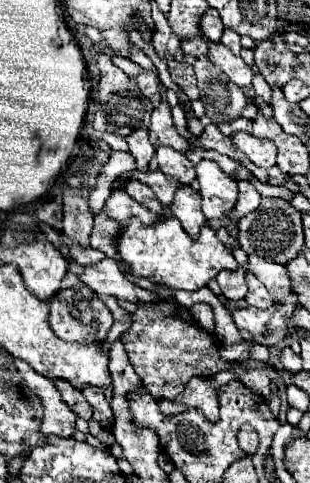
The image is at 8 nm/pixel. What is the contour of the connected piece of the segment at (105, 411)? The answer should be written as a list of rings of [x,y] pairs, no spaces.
[[[88,386],[82,390],[84,398],[90,402],[92,410],[94,410],[94,420],[100,422],[102,426],[112,426],[114,418],[112,418],[112,408],[110,408],[110,402],[106,400],[104,392],[100,388],[94,388],[94,386]]]

